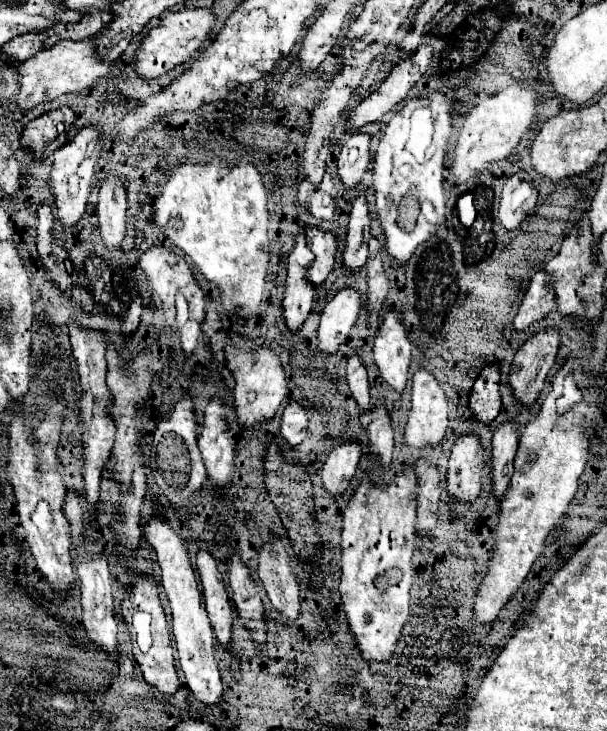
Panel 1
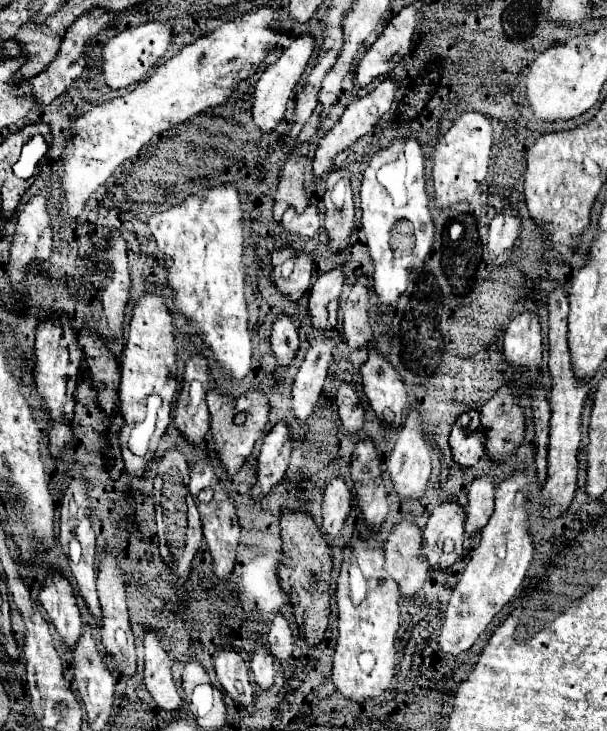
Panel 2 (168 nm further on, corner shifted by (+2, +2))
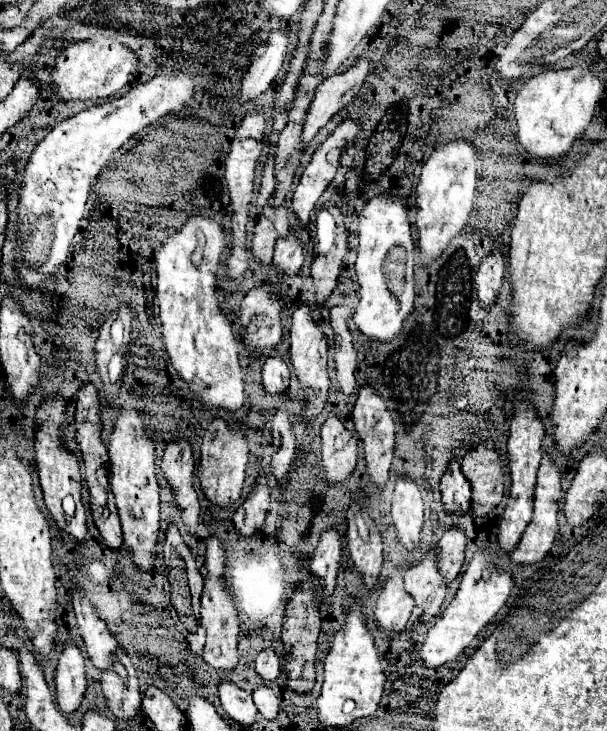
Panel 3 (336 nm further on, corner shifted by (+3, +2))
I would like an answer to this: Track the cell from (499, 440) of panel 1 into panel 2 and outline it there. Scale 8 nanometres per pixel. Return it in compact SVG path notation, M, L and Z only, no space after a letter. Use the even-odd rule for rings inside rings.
M483 475L473 481L467 493L467 505L465 505L465 535L473 537L489 519L493 511L493 499L495 499L495 485L491 475Z

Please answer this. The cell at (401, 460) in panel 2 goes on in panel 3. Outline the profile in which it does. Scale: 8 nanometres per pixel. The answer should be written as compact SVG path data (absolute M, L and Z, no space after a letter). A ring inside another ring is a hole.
M408 475L396 479L390 513L402 545L406 549L416 549L424 523L424 499L420 487Z

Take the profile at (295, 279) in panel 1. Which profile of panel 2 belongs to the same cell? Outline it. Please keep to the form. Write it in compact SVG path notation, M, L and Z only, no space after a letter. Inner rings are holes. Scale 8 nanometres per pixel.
M279 315L271 333L271 351L275 355L275 361L281 367L289 367L297 349L299 349L299 337L293 319Z

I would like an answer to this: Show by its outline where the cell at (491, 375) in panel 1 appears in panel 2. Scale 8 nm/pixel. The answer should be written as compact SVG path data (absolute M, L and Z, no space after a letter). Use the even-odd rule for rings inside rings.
M479 411L463 413L453 425L449 437L451 457L457 463L457 467L461 469L475 467L483 455L483 445L485 445L485 435L479 421Z

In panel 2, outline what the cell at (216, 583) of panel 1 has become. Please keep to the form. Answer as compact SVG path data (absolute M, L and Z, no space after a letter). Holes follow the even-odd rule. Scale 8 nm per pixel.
M231 645L217 649L215 653L215 673L223 691L237 701L247 713L255 711L253 687L249 683L249 665L233 651Z

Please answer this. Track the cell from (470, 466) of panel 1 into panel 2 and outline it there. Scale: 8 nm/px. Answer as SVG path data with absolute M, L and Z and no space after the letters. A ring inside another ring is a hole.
M445 501L441 503L441 507L433 511L423 531L423 545L421 545L421 559L427 559L429 569L445 571L463 555L463 521L465 521L465 509L455 501Z

